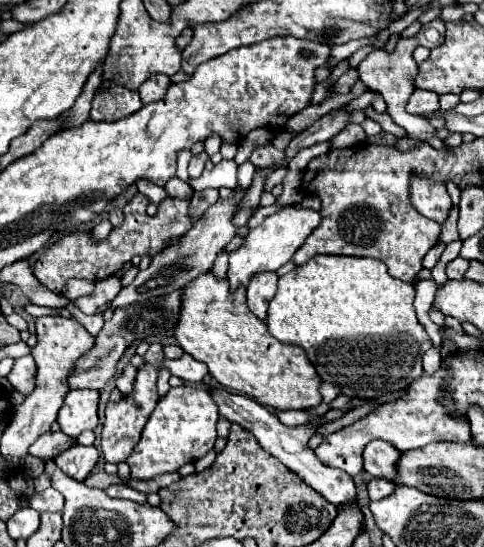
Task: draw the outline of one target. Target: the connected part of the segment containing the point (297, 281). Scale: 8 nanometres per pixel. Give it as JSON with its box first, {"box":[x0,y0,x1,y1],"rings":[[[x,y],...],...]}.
{"box":[267,255,431,399],"rings":[[[315,255],[315,259],[295,267],[291,273],[279,277],[279,289],[277,295],[273,297],[273,301],[269,303],[269,315],[267,315],[267,325],[269,331],[275,339],[279,339],[281,343],[293,343],[305,349],[309,361],[313,363],[313,367],[319,371],[321,379],[327,383],[333,383],[335,387],[339,387],[347,397],[361,397],[361,399],[373,399],[379,395],[393,395],[399,393],[407,387],[407,383],[411,383],[411,379],[417,379],[423,373],[421,367],[421,357],[423,353],[431,347],[431,339],[425,333],[425,329],[419,325],[417,317],[415,317],[415,309],[413,309],[413,299],[415,299],[415,287],[411,283],[403,283],[393,279],[387,273],[387,265],[383,261],[377,259],[369,259],[369,257],[335,257],[335,255]]]}

